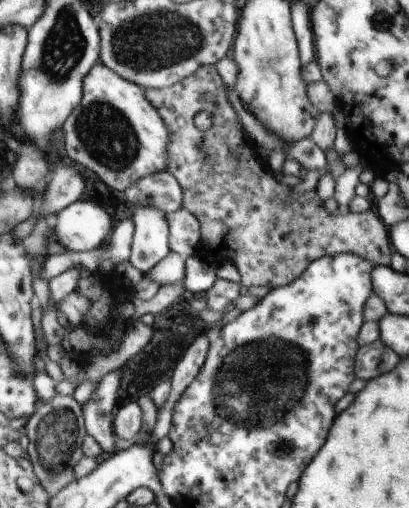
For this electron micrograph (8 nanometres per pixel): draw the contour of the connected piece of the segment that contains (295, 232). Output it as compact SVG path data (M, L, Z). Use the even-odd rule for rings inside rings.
M203 66L173 87L150 89L146 97L156 103L156 112L164 115L163 123L168 123L168 132L172 131L172 147L167 148L168 167L165 169L180 185L183 208L200 223L200 247L212 246L215 255L229 260L240 273L241 285L249 289L286 286L305 274L316 260L345 252L360 255L374 266L391 266L391 239L388 239L382 219L376 217L372 210L365 213L328 213L316 190L299 194L277 180L277 172L268 165L265 153L246 133L241 117L230 104L227 87L214 66ZM201 111L210 112L214 118L212 127L206 131L194 124L195 115Z

